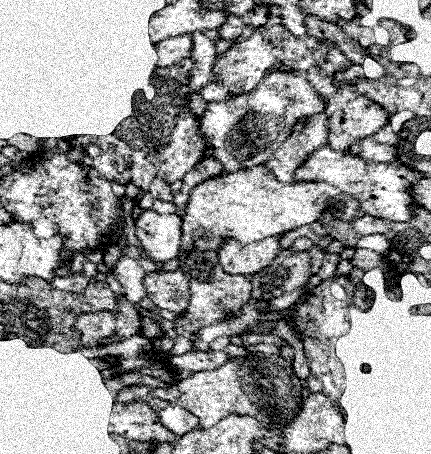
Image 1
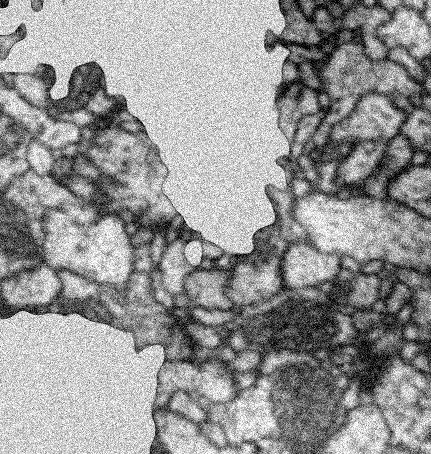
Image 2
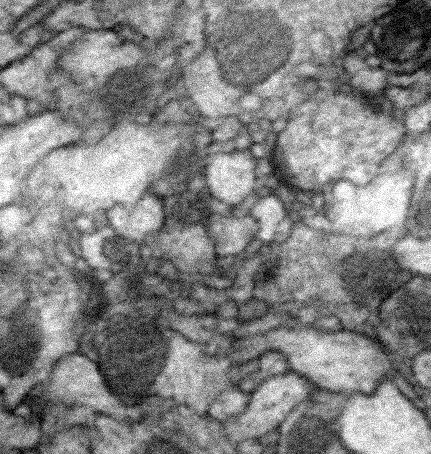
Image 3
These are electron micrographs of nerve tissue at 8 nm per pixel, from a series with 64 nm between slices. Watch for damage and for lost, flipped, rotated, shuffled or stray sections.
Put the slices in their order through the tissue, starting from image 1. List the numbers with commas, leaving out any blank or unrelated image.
1, 3, 2

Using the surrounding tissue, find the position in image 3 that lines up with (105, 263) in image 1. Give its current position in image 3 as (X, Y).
(292, 203)

